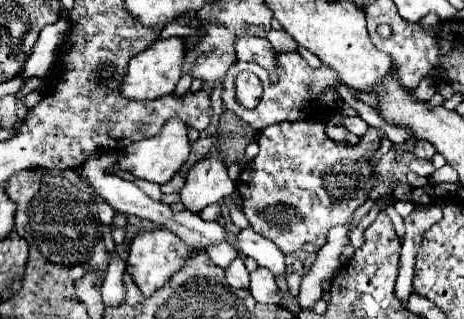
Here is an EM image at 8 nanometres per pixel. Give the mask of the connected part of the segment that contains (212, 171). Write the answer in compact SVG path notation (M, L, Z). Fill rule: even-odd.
M213 154L211 158L201 160L189 170L187 182L179 194L185 210L199 214L205 206L221 202L227 194L233 192L235 192L235 182L227 176L221 156Z

